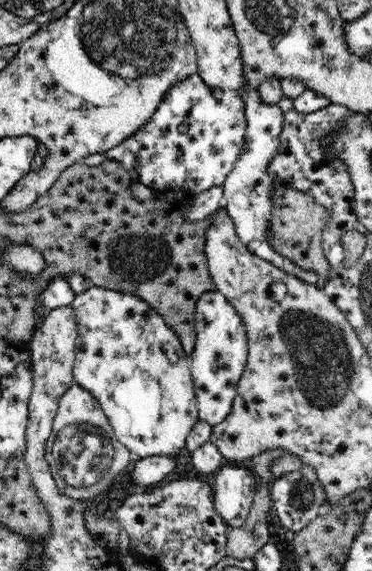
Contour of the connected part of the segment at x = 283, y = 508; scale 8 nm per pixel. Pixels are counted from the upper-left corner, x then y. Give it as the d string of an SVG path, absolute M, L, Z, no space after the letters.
M303 464L300 470L288 472L279 478L270 480L269 488L272 506L282 527L293 531L295 534L305 529L311 520L325 511L325 491L315 470L307 464Z

